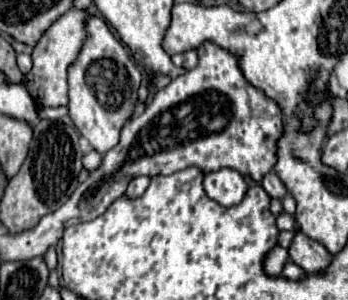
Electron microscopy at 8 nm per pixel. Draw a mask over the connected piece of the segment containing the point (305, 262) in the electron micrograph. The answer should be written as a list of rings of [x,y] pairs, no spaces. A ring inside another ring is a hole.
[[[295,230],[295,238],[289,246],[289,258],[305,272],[321,272],[331,262],[331,254],[319,242],[307,238],[301,230]]]

